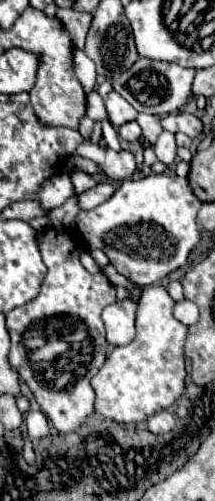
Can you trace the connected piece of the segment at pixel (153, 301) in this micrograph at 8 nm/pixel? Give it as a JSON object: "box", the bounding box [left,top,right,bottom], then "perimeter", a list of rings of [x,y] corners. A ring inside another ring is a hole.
{"box":[92,286,188,424],"perimeter":[[[146,286],[142,290],[142,296],[138,300],[138,312],[136,312],[136,338],[126,346],[114,348],[108,354],[100,372],[92,378],[92,388],[96,390],[94,410],[100,416],[110,418],[110,420],[120,422],[120,424],[142,422],[144,418],[152,416],[154,412],[168,410],[186,392],[184,330],[188,330],[188,328],[172,316],[172,308],[174,308],[174,300],[170,298],[170,294],[164,286]]]}

